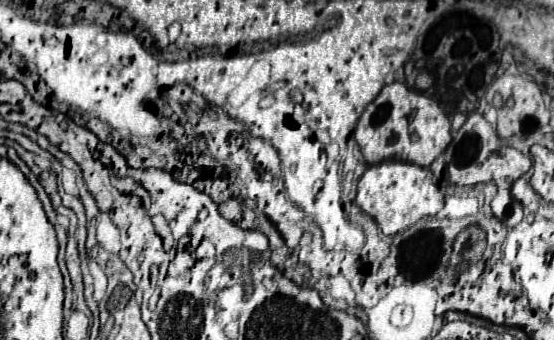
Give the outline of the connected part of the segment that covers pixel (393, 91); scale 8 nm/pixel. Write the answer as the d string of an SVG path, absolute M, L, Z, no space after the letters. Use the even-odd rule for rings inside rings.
M392 82L386 84L362 112L354 130L354 140L358 142L364 162L370 166L388 158L430 166L448 148L452 136L448 116L432 98L418 94L400 82Z

